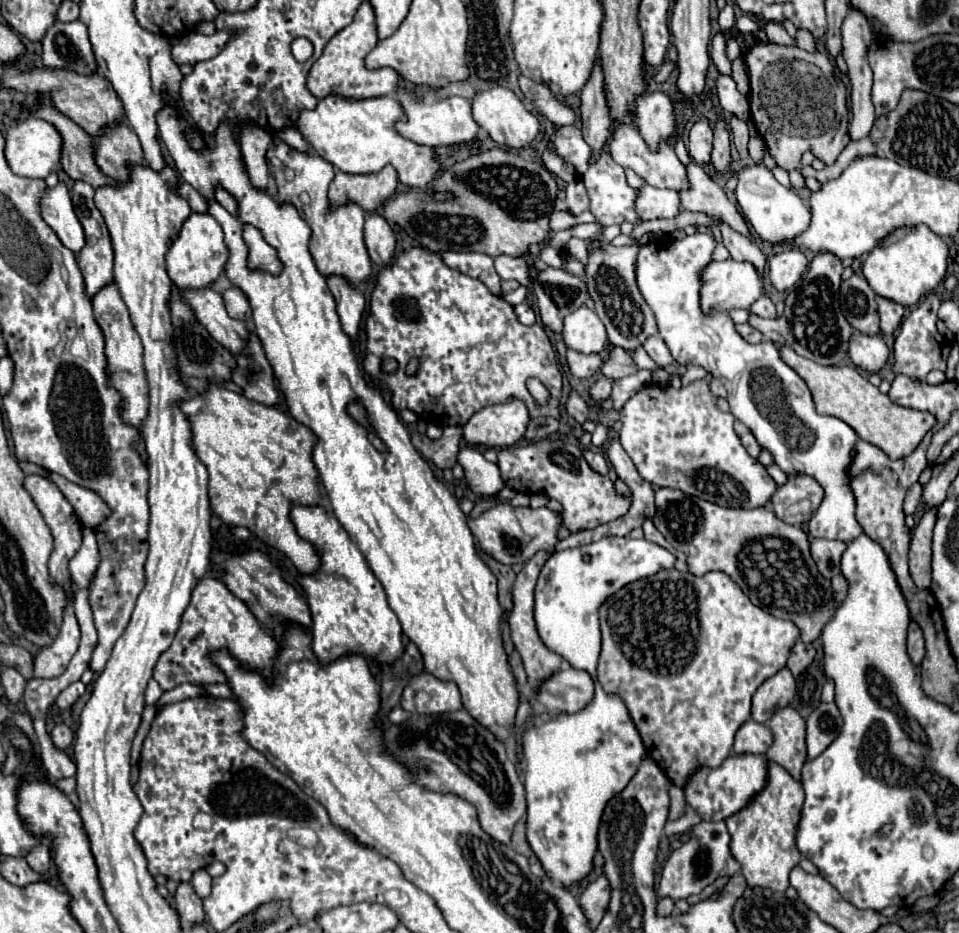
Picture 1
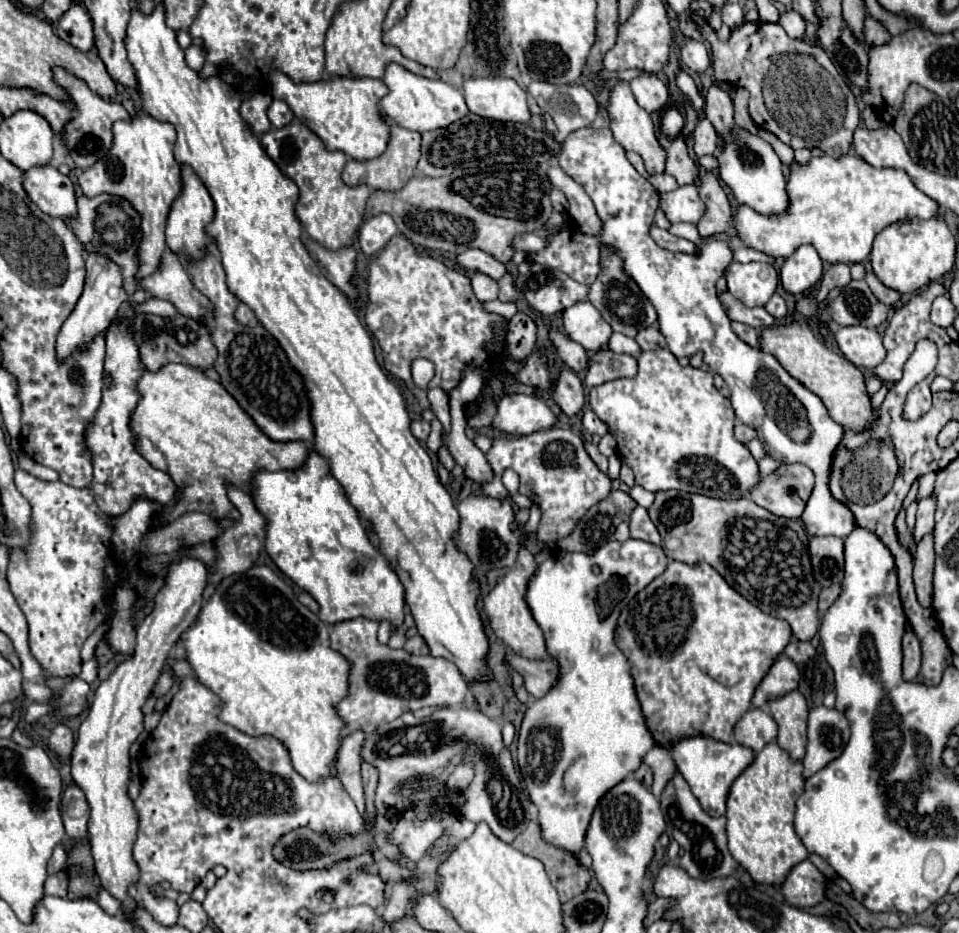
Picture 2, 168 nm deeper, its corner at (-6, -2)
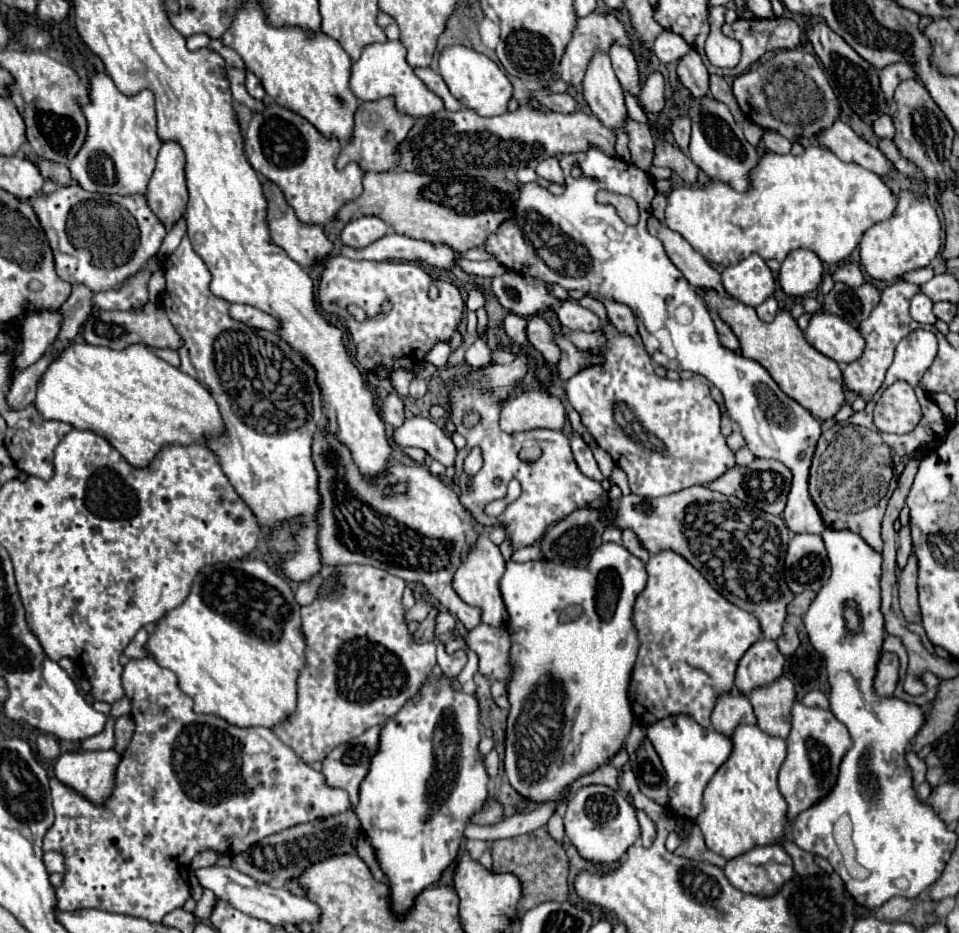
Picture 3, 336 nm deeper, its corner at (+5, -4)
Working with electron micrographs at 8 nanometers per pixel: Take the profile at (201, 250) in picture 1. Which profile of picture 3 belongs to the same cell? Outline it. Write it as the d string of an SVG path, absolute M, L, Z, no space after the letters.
M163 142L157 168L149 180L147 200L149 208L161 216L165 228L175 226L185 218L185 204L189 202L189 192L185 184L185 154L177 142Z

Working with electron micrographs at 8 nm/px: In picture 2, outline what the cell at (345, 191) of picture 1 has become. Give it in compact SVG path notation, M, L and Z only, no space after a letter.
M382 114L382 120L388 124L390 128L390 140L388 140L388 146L384 150L382 156L378 158L372 158L372 160L352 160L348 158L346 166L344 166L344 172L342 172L342 180L350 186L356 186L356 184L368 184L370 188L382 188L382 190L400 190L400 186L404 186L404 182L408 182L408 178L414 176L414 170L416 170L416 162L420 158L420 134L418 132L412 132L412 130L406 130L402 126L398 126L390 116Z

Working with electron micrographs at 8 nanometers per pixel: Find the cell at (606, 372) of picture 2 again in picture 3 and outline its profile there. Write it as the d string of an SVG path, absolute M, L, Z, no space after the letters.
M561 334L555 336L555 342L561 348L561 362L557 364L557 376L561 380L569 380L569 376L575 376L577 372L581 372L585 364L593 364L593 360L597 360L597 356L585 356L585 350L577 348L573 342L569 342Z

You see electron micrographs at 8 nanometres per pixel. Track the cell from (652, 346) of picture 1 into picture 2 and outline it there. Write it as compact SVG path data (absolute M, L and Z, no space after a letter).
M648 326L644 330L640 330L634 340L640 344L642 350L656 350L656 348L664 348L666 346L666 340L664 336L660 334L658 326Z

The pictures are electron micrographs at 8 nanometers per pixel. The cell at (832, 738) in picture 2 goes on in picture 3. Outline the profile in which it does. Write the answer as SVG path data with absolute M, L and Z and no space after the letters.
M801 702L793 706L791 734L787 738L787 758L779 770L779 792L789 804L789 818L813 806L835 784L837 768L851 746L849 730L829 712L821 708L809 708Z

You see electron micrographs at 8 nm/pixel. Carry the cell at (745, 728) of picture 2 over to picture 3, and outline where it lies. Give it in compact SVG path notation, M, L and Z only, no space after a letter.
M739 692L723 694L717 700L715 710L711 714L713 728L725 736L731 736L733 728L737 728L737 724L755 724L755 722L757 722L757 718L753 714L753 706L751 706L749 698Z

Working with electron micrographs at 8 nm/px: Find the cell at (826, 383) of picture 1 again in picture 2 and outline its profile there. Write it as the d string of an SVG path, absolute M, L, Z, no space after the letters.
M804 320L764 326L760 330L760 350L772 354L792 378L814 392L824 402L830 418L838 422L844 430L860 432L874 420L872 414L876 412L870 408L870 396L866 394L862 372L844 356L828 348L824 340L820 340L820 336L814 334Z

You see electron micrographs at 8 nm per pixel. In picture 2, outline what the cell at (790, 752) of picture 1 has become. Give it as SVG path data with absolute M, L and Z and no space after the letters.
M792 690L782 698L770 700L768 710L778 724L776 742L792 754L792 758L802 760L806 752L806 718L808 706L800 690Z

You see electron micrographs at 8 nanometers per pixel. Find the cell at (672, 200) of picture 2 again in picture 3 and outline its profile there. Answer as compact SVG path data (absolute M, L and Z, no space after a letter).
M809 146L801 156L765 154L751 172L751 184L753 188L745 194L737 194L723 182L711 182L703 188L675 188L667 198L665 224L679 232L707 260L713 260L719 266L737 264L753 252L757 252L763 260L775 258L783 262L785 256L797 248L815 252L825 264L839 264L851 256L865 230L889 218L897 208L897 196L875 172L857 164L847 164L827 148L819 146Z

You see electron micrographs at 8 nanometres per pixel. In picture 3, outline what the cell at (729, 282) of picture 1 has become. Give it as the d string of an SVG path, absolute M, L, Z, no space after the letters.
M757 254L741 260L735 266L727 266L721 272L725 292L747 306L759 306L775 290L773 272L767 268L765 260Z

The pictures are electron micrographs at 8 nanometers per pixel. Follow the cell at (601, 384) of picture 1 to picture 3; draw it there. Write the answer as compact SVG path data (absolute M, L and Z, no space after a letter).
M603 324L603 330L607 334L607 350L603 352L607 362L603 366L589 366L569 378L565 382L565 392L597 446L625 470L631 492L645 498L657 498L691 486L707 486L733 468L735 454L719 432L721 412L709 394L709 380L701 374L693 374L689 380L661 378L655 374L651 356L645 352L641 338L621 336L613 324Z

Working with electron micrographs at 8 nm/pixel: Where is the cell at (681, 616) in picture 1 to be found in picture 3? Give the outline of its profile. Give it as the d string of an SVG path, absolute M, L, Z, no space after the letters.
M663 550L651 556L647 574L647 586L633 606L633 624L641 644L629 684L633 716L645 728L667 716L687 714L699 726L709 728L713 704L721 692L731 692L737 662L761 638L761 624L753 614L729 604L677 552Z

